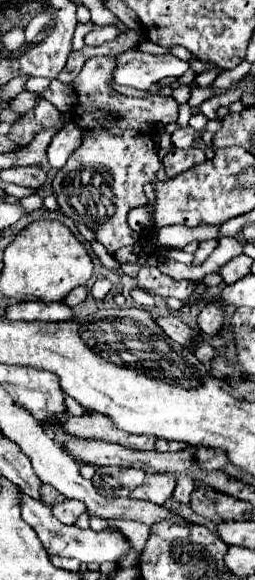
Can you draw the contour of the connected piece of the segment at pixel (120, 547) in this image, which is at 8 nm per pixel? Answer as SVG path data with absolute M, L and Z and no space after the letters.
M28 499L22 505L22 517L38 533L38 537L42 539L42 545L48 551L48 555L72 557L72 559L78 559L80 563L92 563L92 561L96 561L96 563L116 561L118 563L130 551L130 543L128 543L128 539L122 533L118 533L118 531L102 531L102 533L96 533L92 529L78 529L74 525L70 525L70 527L68 525L62 525L56 517L52 517L48 505L42 505L40 501L34 501L34 499Z

